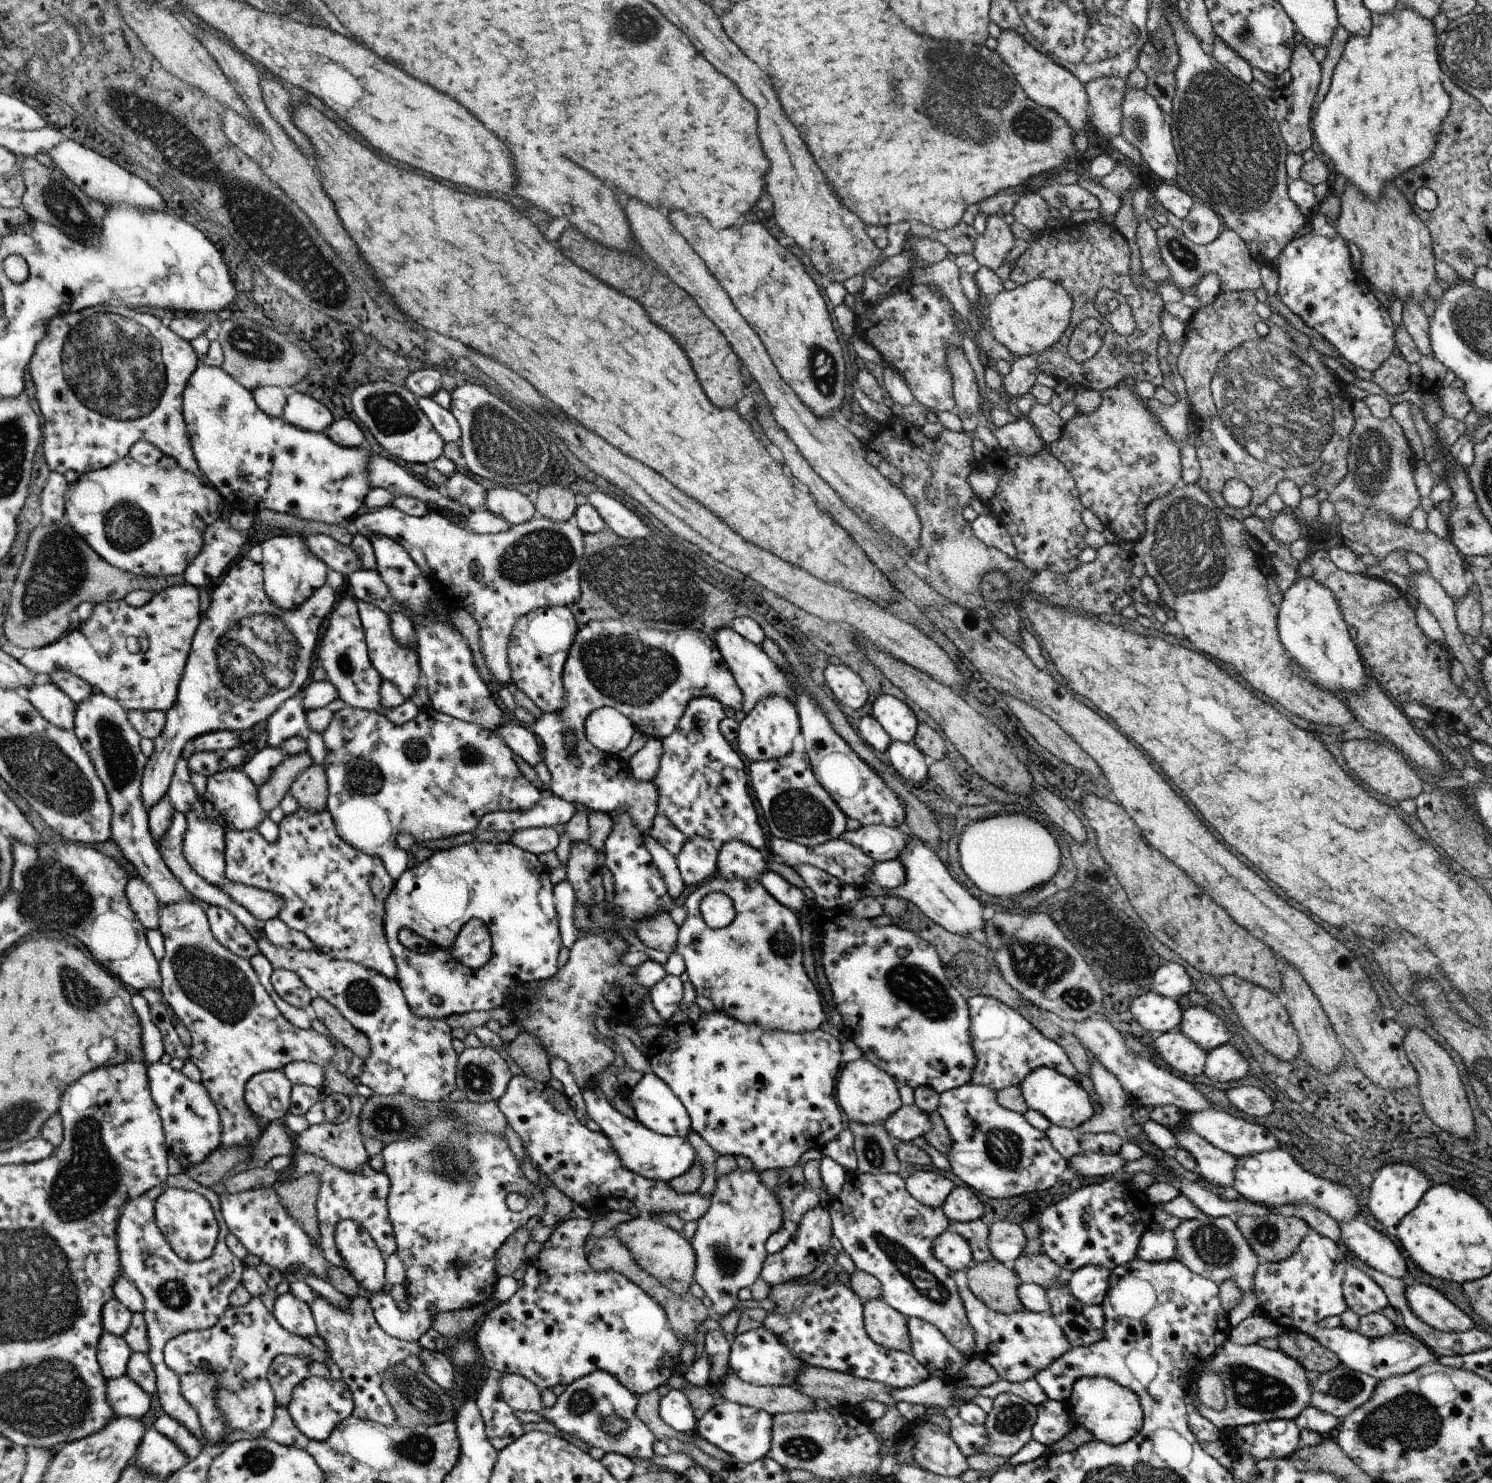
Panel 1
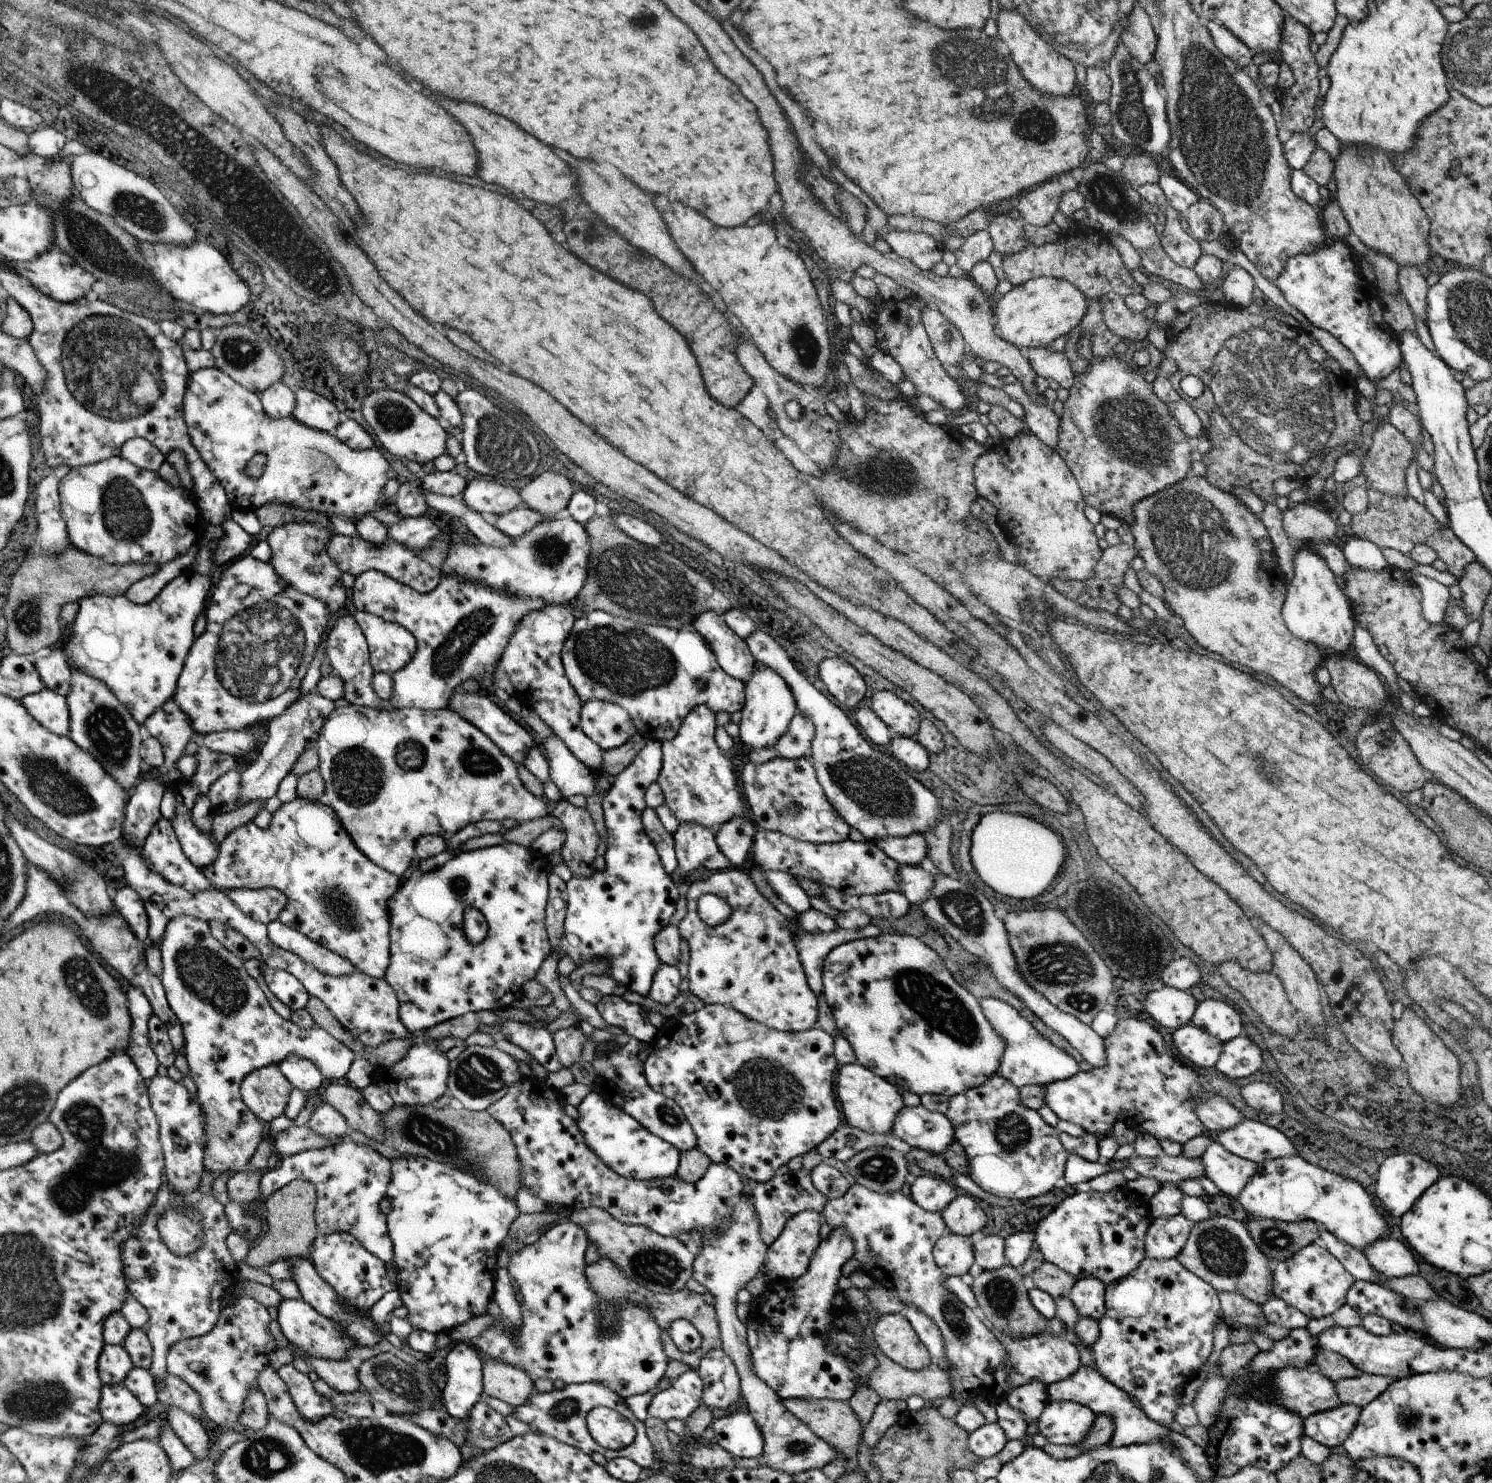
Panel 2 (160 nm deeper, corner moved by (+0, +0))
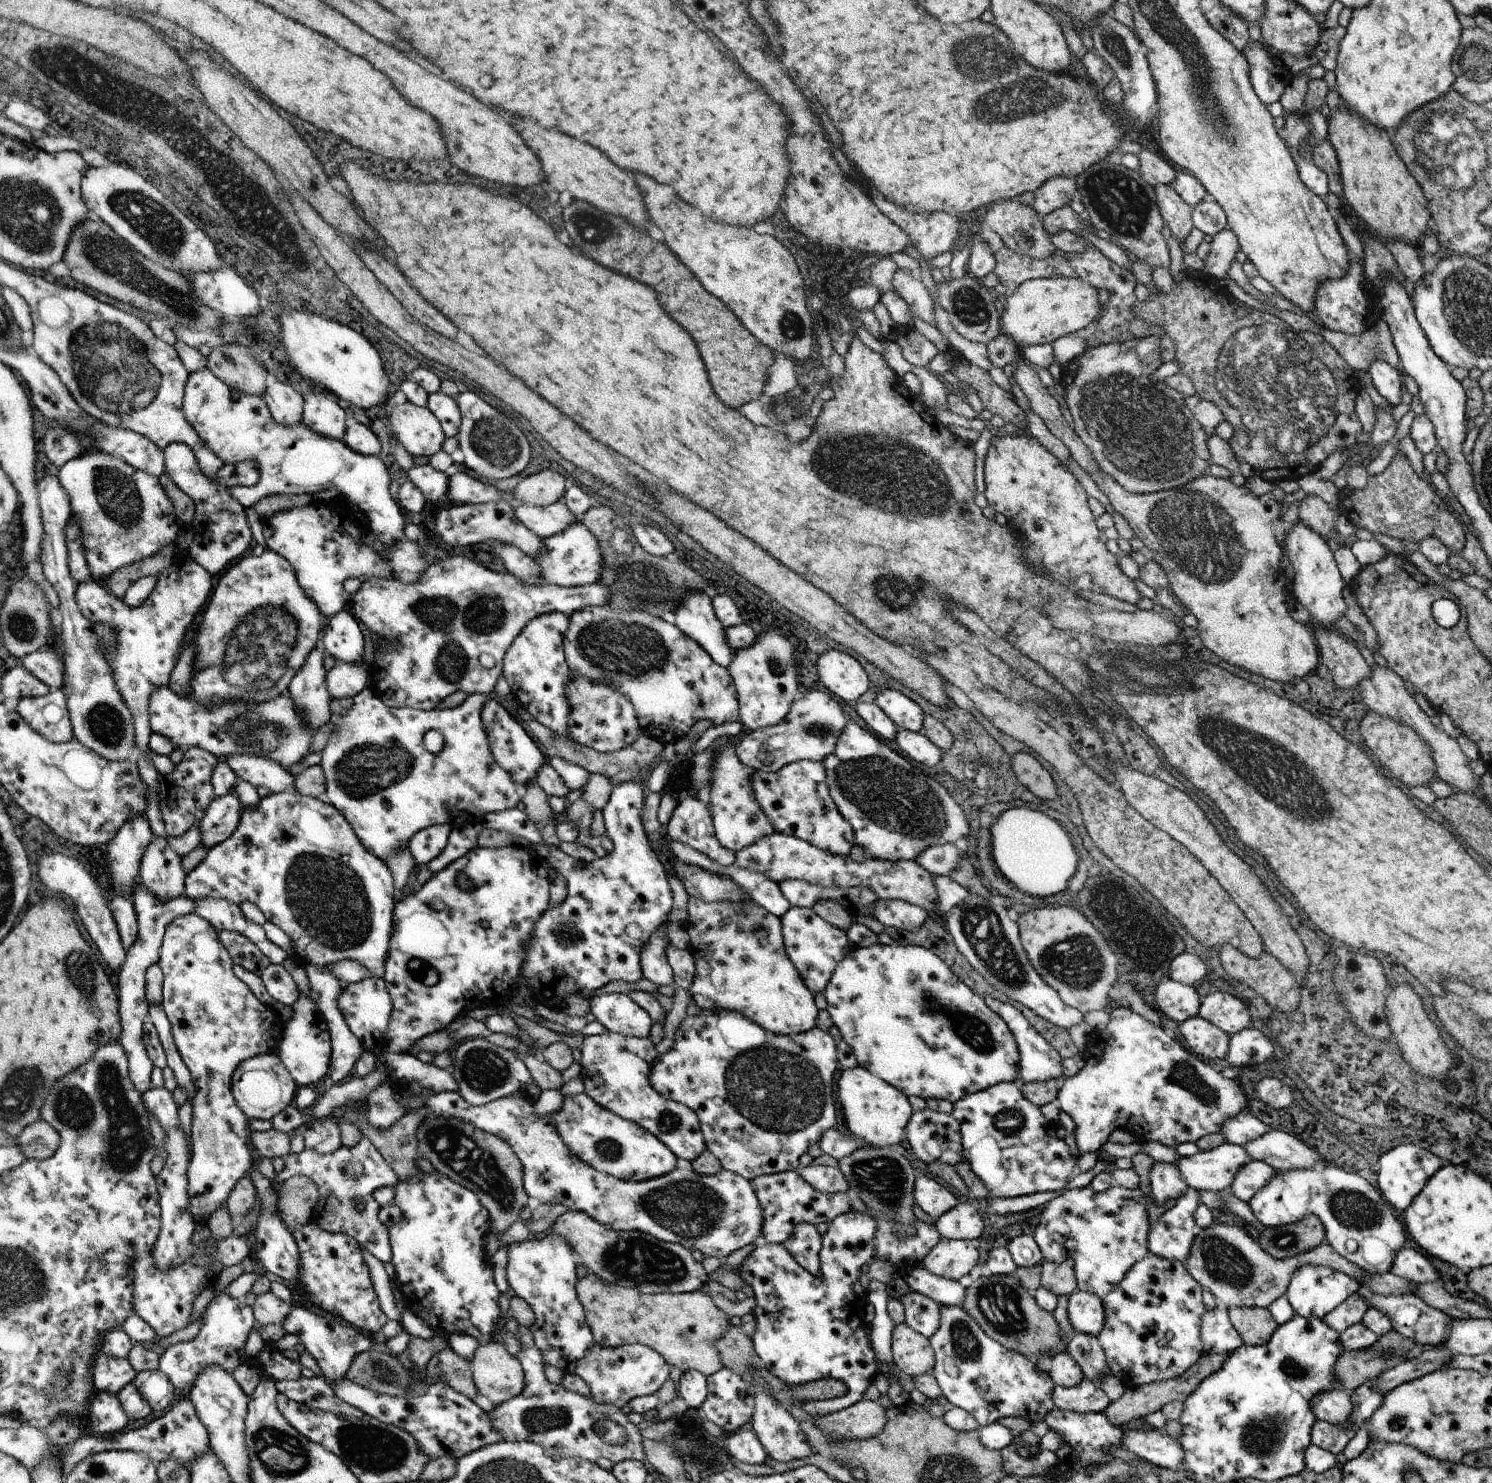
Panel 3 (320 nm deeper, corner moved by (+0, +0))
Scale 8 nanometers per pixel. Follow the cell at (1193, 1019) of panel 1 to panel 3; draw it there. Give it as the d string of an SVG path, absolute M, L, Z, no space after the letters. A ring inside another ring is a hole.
M1213 989L1201 1000L1198 1015L1232 1036L1250 1026L1250 1013L1246 1007L1248 1004L1243 1002L1240 996Z

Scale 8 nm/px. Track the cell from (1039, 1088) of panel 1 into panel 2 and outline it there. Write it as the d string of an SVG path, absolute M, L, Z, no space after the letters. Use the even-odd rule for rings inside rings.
M1138 1018L1117 1019L1115 1029L1104 1042L1107 1058L1104 1066L1093 1067L1088 1072L1079 1070L1066 1080L1045 1086L1045 1103L1051 1106L1059 1120L1078 1125L1083 1128L1084 1134L1096 1135L1098 1141L1111 1135L1113 1124L1118 1120L1123 1120L1139 1129L1148 1128L1159 1141L1164 1139L1181 1145L1207 1133L1195 1108L1197 1099L1206 1099L1212 1093L1200 1083L1201 1075L1196 1072L1196 1068L1186 1065L1178 1055L1168 1052L1169 1046L1157 1027Z

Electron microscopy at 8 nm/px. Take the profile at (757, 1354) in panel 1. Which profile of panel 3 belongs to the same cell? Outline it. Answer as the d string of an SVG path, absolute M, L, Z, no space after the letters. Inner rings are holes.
M850 1210L829 1222L819 1252L822 1279L800 1266L783 1244L776 1243L756 1247L738 1268L745 1284L755 1295L764 1290L760 1286L772 1286L772 1292L776 1294L770 1296L780 1296L770 1300L770 1304L776 1302L778 1310L764 1310L756 1306L752 1312L756 1332L750 1338L758 1356L765 1362L766 1371L787 1385L803 1385L821 1378L834 1378L846 1384L846 1394L841 1397L802 1404L815 1418L855 1405L862 1400L876 1376L877 1360L874 1360L876 1356L871 1342L868 1342L862 1300L868 1290L860 1285L860 1268L866 1262L876 1260L876 1234L877 1222L866 1211Z

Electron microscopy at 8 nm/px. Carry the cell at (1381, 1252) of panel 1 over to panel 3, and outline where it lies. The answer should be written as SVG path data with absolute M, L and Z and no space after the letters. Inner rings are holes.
M1402 1247L1399 1250L1390 1272L1414 1284L1441 1281L1438 1270L1432 1265L1430 1258L1413 1248Z

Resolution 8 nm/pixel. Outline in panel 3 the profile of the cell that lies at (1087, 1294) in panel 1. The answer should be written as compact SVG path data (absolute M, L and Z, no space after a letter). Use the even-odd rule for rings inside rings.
M1079 1291L1068 1299L1067 1313L1073 1331L1097 1337L1104 1326L1103 1299L1095 1294Z

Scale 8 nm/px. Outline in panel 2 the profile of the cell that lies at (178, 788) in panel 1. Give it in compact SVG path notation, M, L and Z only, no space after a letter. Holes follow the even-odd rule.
M168 699L142 725L142 731L144 736L156 737L160 741L165 756L163 770L167 785L173 788L175 782L182 778L176 761L183 756L188 742L199 739L191 719L174 699Z

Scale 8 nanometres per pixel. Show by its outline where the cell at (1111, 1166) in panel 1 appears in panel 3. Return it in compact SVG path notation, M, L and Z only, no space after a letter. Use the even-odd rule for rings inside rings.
M1225 1142L1209 1151L1198 1151L1175 1164L1188 1186L1199 1191L1224 1191L1237 1172L1252 1161L1242 1145Z

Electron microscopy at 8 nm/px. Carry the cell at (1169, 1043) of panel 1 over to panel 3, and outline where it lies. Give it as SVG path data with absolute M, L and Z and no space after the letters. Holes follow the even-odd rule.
M1200 1015L1188 1018L1179 1027L1186 1048L1196 1056L1224 1058L1229 1049L1229 1034Z

